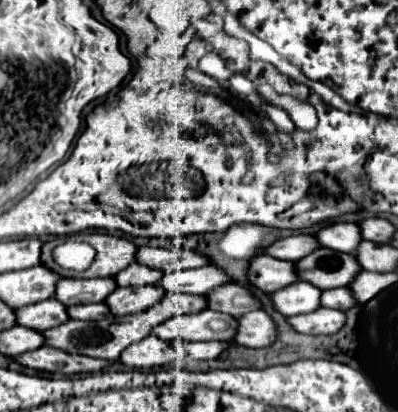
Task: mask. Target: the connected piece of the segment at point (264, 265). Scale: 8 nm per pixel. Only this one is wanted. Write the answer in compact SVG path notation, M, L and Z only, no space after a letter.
M256 256L250 262L250 282L264 292L282 290L298 280L300 276L294 262L272 256Z

